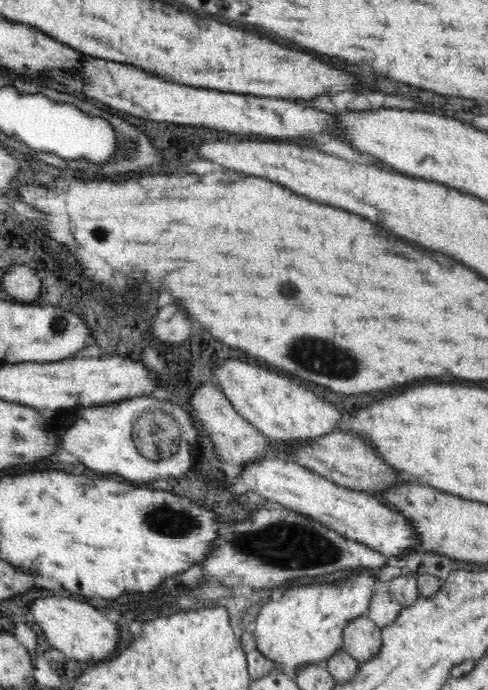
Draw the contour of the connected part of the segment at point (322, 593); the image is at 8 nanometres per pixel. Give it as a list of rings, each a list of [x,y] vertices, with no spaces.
[[[367,572],[354,573],[351,577],[337,583],[311,584],[287,587],[280,600],[268,601],[259,611],[253,630],[256,647],[262,655],[276,661],[274,668],[283,668],[288,672],[296,672],[305,664],[326,663],[342,644],[342,630],[353,619],[364,615],[370,608],[370,598],[375,593],[376,578]]]

